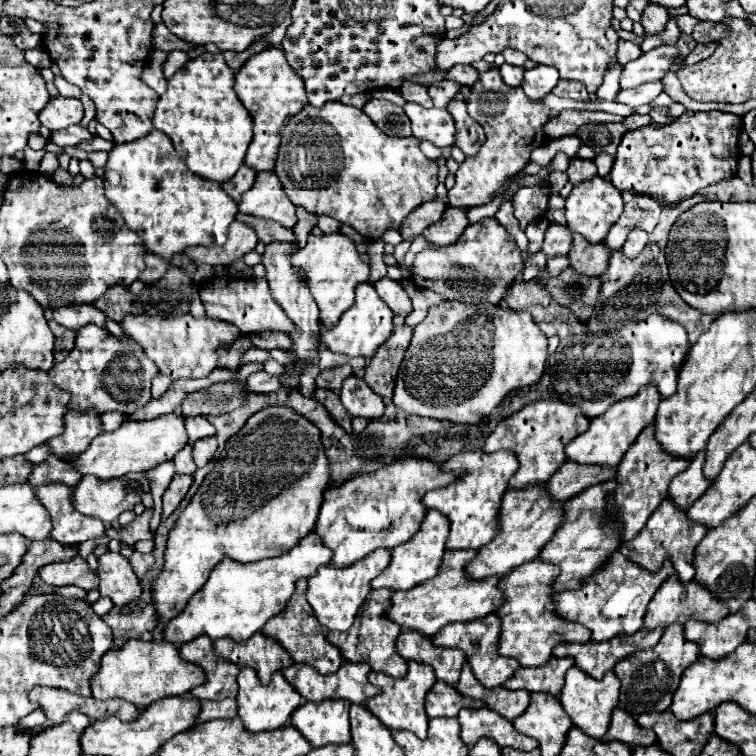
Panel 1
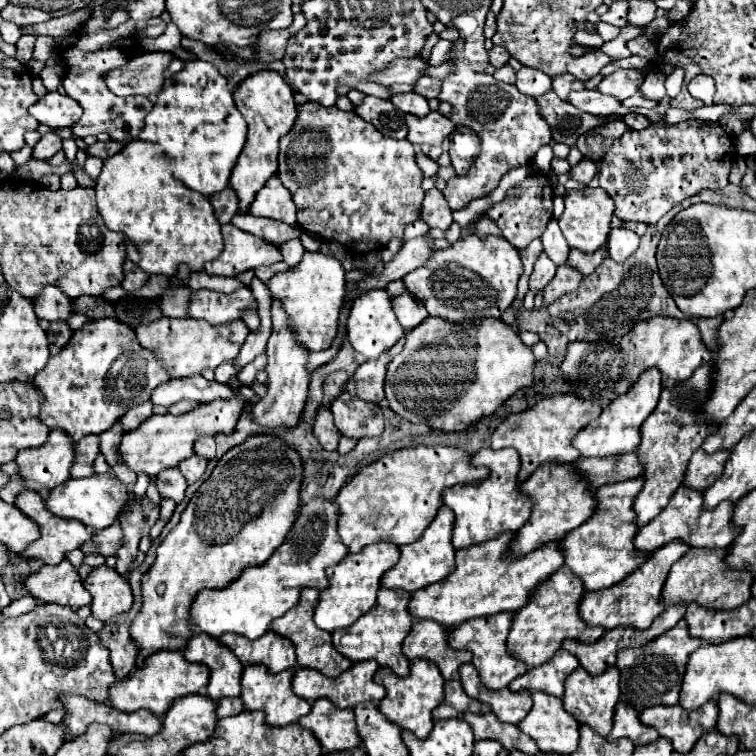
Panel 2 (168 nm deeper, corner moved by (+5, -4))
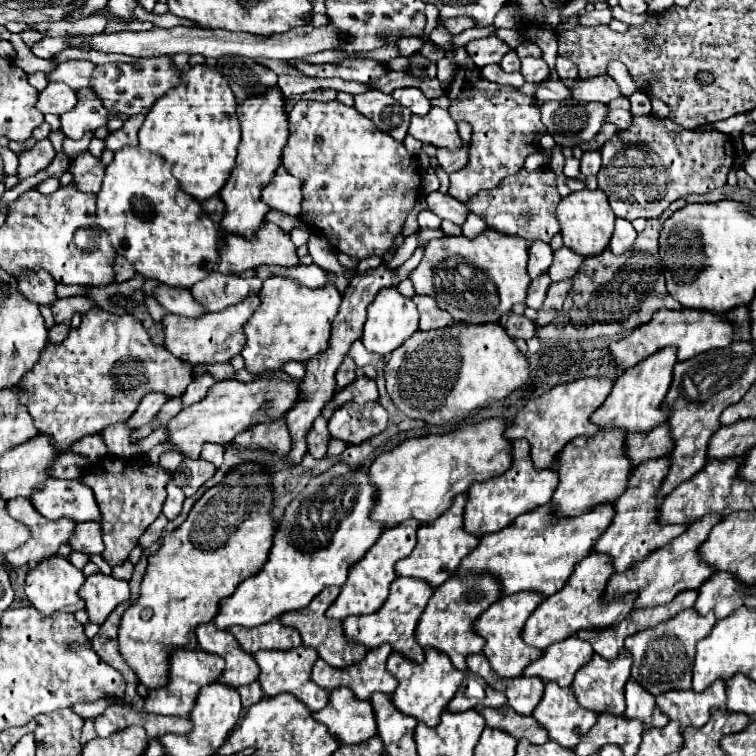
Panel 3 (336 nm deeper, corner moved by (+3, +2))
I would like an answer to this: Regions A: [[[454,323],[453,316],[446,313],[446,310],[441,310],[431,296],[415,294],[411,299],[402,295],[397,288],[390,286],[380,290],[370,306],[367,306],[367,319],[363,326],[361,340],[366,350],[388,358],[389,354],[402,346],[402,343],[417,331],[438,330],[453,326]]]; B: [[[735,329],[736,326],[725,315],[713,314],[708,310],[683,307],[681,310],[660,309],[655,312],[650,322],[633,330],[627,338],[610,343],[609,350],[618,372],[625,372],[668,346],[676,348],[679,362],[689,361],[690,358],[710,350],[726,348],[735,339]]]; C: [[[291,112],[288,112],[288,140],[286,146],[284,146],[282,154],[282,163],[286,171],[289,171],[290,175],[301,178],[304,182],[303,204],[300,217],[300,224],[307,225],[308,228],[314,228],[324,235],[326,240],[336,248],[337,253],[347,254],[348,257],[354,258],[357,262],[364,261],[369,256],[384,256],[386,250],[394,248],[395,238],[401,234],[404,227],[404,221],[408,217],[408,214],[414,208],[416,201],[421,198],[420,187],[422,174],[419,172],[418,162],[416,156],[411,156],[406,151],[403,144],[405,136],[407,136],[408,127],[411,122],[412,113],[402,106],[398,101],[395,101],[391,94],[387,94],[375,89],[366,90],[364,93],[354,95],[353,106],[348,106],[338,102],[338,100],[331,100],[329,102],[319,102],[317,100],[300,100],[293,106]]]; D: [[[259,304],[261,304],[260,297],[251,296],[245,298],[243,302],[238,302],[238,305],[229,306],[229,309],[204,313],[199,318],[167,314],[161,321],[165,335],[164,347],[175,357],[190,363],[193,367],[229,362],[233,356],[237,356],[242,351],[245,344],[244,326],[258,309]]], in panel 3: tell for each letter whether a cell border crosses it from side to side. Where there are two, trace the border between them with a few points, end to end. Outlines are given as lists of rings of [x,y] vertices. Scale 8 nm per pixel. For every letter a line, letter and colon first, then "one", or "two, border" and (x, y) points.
A: two, border (412, 299), (418, 313), (419, 329)
B: one
C: two, border (353, 104), (378, 129), (387, 133), (395, 140), (402, 142)
D: one

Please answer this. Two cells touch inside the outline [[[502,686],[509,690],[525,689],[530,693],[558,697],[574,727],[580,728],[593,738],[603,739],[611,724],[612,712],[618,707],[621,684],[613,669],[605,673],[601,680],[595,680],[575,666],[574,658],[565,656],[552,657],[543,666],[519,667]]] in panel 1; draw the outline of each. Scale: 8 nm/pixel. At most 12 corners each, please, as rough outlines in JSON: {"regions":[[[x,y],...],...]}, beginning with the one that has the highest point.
{"regions":[[[572,657],[519,667],[502,686],[558,697]],[[574,665],[558,699],[574,727],[603,739],[618,707],[613,669],[595,680]]]}

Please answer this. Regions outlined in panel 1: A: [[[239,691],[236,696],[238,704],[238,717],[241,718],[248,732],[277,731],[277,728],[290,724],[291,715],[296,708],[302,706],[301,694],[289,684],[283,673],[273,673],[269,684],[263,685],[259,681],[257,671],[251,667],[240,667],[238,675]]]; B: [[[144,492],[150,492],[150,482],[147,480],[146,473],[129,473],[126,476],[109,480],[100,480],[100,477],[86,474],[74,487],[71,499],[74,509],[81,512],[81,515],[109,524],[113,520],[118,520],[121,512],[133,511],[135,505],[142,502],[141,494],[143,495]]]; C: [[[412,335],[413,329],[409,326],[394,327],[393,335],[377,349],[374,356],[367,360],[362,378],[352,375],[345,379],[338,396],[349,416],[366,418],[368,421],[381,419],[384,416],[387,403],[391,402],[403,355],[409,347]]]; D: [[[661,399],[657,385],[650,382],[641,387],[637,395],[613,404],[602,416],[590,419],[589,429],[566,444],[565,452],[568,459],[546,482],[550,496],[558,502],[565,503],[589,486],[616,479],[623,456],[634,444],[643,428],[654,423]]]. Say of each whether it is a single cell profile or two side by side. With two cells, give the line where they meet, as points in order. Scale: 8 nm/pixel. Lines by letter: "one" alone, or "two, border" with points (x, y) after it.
A: one
B: one
C: two, border (361, 379), (374, 391), (387, 402)
D: two, border (568, 459), (581, 464), (617, 467)

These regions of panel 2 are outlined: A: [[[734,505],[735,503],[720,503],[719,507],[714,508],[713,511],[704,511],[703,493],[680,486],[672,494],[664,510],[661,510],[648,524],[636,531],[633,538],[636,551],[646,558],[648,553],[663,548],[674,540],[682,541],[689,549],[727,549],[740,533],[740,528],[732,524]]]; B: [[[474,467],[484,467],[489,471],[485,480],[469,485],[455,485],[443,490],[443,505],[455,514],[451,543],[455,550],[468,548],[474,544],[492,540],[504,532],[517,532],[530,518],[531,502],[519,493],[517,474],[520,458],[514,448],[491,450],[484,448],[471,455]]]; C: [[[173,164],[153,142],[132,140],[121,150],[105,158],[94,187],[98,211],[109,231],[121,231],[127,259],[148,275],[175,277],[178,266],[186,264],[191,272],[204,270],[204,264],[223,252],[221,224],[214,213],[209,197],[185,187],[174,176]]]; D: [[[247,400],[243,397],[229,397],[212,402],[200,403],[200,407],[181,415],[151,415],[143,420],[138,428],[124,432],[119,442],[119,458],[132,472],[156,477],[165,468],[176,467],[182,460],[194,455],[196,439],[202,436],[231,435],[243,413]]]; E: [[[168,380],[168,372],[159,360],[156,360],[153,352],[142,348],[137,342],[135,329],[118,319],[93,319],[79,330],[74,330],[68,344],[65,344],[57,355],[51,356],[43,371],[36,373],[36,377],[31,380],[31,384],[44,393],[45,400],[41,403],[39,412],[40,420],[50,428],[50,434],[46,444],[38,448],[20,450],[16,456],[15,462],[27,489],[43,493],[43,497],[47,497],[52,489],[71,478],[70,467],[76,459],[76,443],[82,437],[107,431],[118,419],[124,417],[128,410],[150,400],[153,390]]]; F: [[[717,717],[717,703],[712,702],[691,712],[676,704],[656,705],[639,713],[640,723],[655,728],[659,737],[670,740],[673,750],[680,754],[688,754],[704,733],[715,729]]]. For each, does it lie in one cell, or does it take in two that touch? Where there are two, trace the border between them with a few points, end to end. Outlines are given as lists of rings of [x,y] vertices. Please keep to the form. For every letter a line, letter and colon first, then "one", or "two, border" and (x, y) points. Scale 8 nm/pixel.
A: one
B: one
C: one
D: one
E: two, border (50, 429), (59, 427), (75, 443)
F: one

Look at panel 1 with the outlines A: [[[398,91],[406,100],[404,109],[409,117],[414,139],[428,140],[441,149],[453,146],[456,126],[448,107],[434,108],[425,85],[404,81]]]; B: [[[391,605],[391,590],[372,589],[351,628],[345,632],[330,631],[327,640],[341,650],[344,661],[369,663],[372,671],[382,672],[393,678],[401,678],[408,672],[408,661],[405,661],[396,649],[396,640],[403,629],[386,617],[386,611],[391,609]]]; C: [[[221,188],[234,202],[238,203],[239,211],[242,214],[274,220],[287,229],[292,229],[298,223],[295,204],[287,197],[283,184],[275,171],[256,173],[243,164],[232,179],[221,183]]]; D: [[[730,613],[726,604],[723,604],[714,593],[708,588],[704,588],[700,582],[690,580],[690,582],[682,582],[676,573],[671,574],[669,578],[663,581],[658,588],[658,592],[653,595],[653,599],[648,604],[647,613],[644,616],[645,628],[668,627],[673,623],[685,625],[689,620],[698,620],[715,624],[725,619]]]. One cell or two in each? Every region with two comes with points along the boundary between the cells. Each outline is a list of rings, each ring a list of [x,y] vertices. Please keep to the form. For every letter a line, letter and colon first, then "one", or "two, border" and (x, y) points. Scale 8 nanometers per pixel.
A: two, border (406, 102), (413, 101), (422, 107), (433, 107)
B: one
C: two, border (256, 173), (252, 185), (239, 198), (238, 203)
D: one

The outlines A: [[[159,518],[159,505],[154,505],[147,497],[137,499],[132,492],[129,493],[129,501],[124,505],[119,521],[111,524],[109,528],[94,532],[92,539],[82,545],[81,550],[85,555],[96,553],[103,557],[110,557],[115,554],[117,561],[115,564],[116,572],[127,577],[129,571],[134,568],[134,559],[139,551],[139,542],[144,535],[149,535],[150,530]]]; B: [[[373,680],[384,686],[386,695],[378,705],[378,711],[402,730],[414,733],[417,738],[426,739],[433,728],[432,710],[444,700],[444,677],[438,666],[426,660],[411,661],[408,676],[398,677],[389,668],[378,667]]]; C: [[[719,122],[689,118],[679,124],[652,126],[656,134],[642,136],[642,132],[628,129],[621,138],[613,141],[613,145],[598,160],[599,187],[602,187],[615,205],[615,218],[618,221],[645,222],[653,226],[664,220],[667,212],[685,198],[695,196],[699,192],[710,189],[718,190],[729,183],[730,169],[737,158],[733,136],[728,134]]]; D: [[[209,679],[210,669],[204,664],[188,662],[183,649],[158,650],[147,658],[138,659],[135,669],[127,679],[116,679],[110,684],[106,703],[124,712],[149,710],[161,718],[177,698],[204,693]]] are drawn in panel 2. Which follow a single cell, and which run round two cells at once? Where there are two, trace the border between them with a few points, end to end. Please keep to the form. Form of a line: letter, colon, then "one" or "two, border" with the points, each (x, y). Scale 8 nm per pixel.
A: two, border (119, 521), (122, 542), (115, 553)
B: one
C: one
D: one

